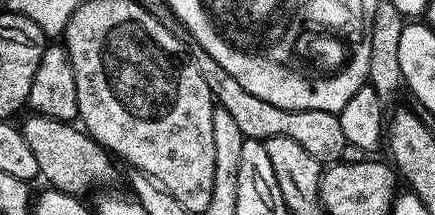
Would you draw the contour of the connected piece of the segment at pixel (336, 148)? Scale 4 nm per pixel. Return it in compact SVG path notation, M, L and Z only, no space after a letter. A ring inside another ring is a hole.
M204 53L195 55L195 62L204 82L213 92L217 105L222 106L235 118L240 132L246 138L265 140L284 136L288 140L296 140L311 156L323 164L333 164L347 153L348 147L344 128L340 128L338 115L332 112L320 112L319 110L289 110L288 108L276 108L276 104L268 104L268 100L260 100L260 96L252 96L252 92L244 92L240 84L232 76L228 76L216 60Z

